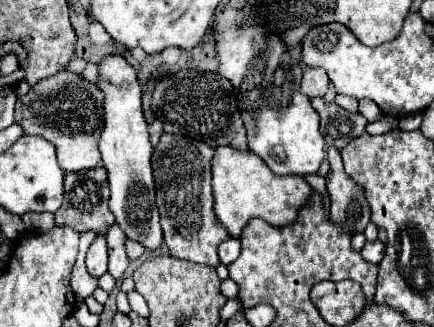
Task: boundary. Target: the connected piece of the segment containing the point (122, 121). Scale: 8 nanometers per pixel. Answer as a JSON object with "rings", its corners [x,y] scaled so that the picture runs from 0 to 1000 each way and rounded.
{"rings":[[[247,171],[228,196],[228,226],[228,269],[242,287],[242,391],[228,428],[228,459],[256,575],[251,636],[293,728],[329,746],[334,765],[357,771],[376,740],[376,709],[366,691],[366,642],[357,624],[357,563],[348,526],[353,453],[325,336],[329,281],[316,251],[316,220],[288,190],[283,171]]]}

